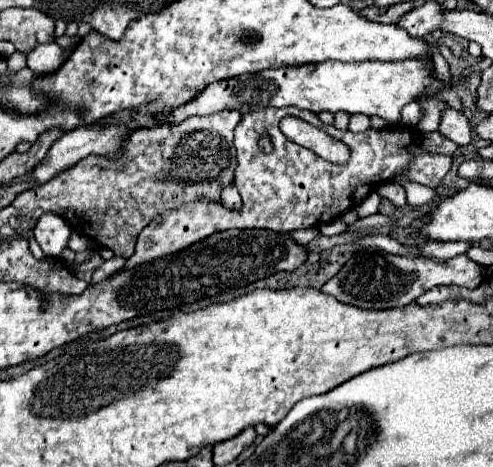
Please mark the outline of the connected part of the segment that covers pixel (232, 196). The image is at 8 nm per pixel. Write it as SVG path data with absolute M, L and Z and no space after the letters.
M235 187L223 189L223 205L225 205L227 209L235 209L235 211L241 209L241 197L239 197L239 193L237 193Z

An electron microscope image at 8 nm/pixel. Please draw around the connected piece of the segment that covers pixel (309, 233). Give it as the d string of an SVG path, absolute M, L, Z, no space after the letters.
M311 227L311 229L303 229L303 231L291 231L289 237L297 243L297 245L307 245L311 239L315 239L319 235L319 229L317 227Z

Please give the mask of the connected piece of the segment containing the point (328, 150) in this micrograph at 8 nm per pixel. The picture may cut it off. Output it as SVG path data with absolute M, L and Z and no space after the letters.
M297 117L281 119L281 131L290 141L315 151L319 157L331 163L345 165L351 157L351 149L345 143L331 139L325 131L309 125L303 119L297 119Z

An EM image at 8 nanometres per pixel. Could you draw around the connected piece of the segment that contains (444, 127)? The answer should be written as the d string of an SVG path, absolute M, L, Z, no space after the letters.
M445 103L445 109L441 111L441 125L439 131L447 137L451 137L457 145L469 145L471 143L471 125L467 117L453 109L449 103Z

